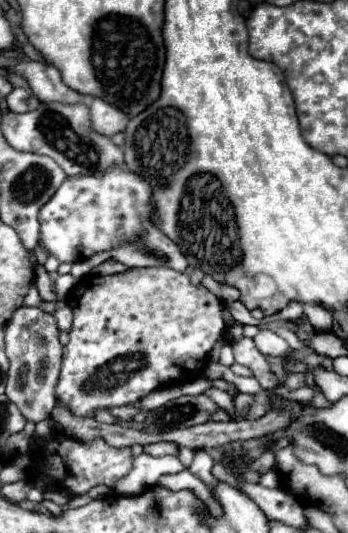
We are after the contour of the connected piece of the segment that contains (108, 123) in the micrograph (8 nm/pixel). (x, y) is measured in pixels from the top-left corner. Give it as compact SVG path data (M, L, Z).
M94 99L90 103L90 119L92 119L94 131L98 131L98 135L106 135L106 137L112 137L112 135L124 131L128 125L126 113L118 111L116 107L108 105L102 99Z

